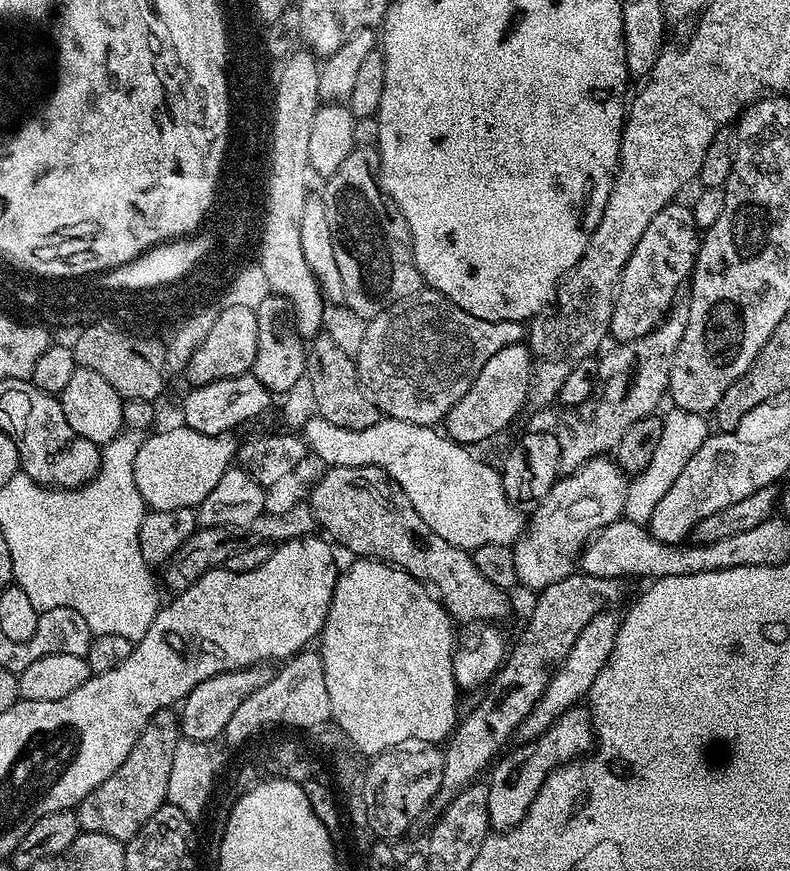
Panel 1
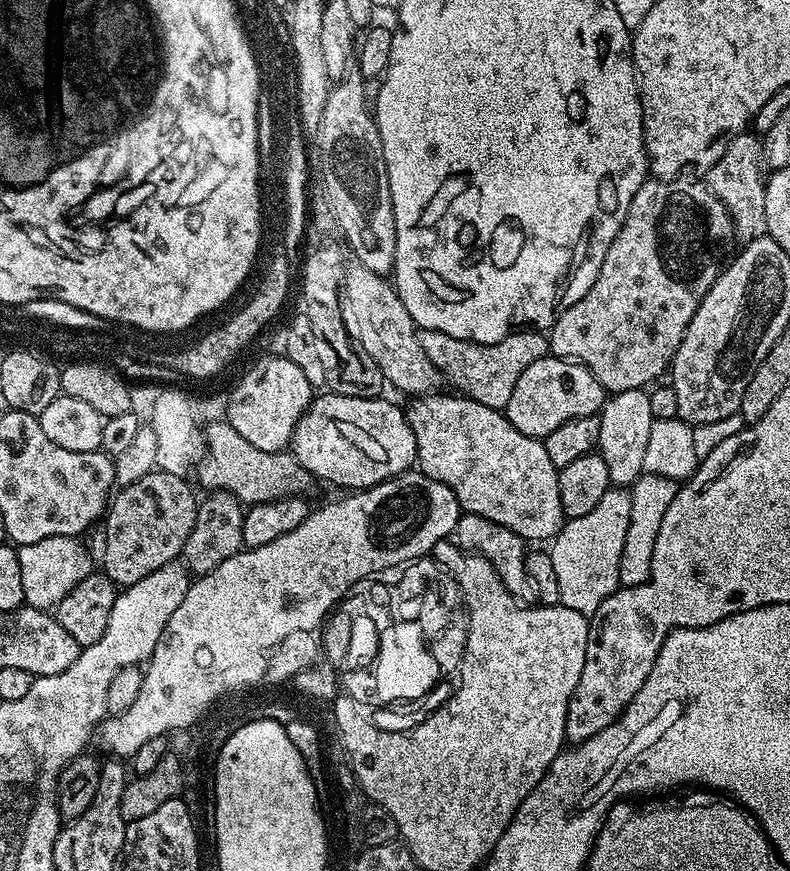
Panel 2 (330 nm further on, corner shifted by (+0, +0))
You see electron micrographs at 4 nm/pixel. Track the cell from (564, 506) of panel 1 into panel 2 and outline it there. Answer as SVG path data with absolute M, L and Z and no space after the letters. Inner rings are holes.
M645 389L611 395L600 411L598 452L607 464L610 481L617 487L633 485L643 475L644 455L651 424L655 421L650 394Z

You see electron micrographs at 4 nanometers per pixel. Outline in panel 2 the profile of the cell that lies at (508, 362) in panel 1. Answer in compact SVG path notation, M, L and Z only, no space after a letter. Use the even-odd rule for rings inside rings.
M549 354L522 370L522 378L514 385L514 394L510 394L506 415L522 434L543 438L550 430L558 430L562 422L597 415L605 401L604 387L583 364Z

